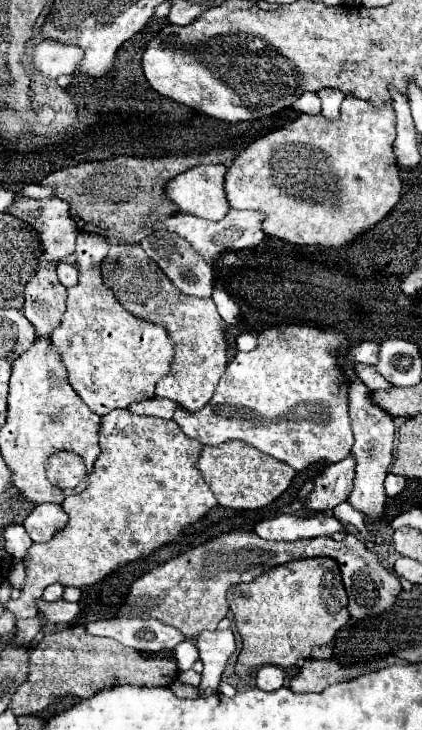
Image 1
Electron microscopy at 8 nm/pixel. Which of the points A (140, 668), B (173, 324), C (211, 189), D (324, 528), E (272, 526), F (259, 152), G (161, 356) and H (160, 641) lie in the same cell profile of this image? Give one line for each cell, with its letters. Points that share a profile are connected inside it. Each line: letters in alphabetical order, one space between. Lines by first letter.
A
B
C
D E
F
G
H

